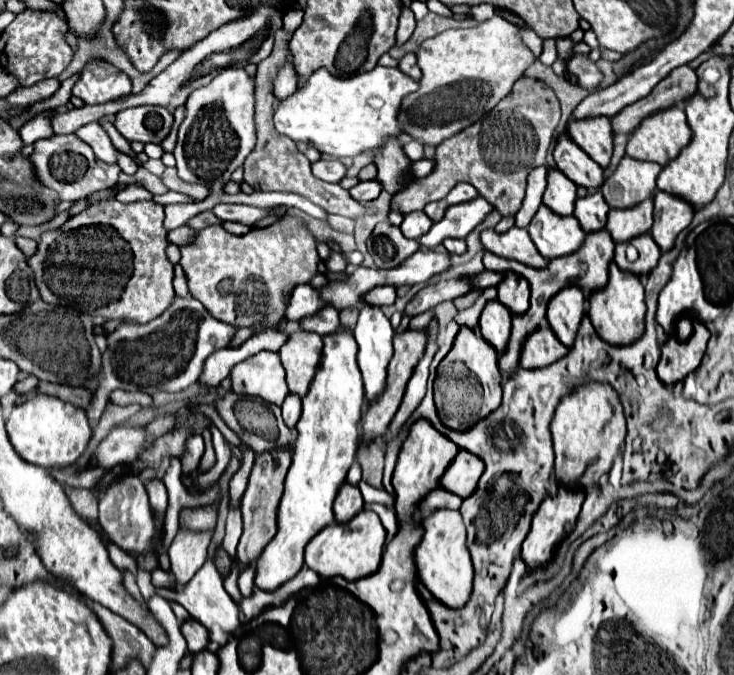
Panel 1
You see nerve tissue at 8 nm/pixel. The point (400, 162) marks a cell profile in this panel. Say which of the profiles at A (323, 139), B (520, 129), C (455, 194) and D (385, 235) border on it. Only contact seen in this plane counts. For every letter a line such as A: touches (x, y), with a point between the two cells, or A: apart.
A: touches (385, 140)
B: touches (405, 188)
C: apart
D: apart

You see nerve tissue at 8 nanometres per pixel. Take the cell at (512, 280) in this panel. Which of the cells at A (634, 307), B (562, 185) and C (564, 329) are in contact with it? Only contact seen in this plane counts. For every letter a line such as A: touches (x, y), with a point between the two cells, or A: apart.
A: apart
B: apart
C: apart

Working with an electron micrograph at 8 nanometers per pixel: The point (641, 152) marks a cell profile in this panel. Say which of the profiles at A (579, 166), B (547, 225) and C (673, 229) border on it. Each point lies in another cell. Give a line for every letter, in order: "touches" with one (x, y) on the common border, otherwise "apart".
A: apart
B: apart
C: apart

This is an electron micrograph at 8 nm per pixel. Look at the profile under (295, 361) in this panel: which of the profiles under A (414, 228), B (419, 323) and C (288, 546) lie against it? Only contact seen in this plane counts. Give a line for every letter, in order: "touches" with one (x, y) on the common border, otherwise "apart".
A: apart
B: apart
C: touches (316, 367)

